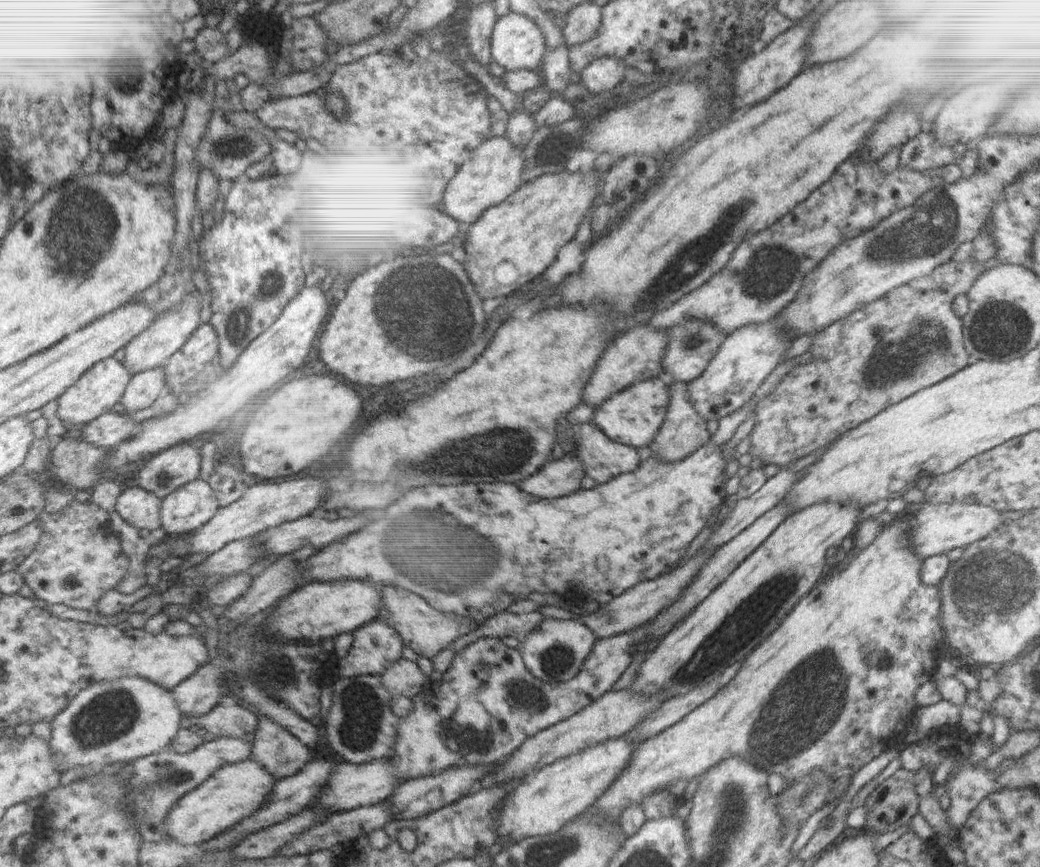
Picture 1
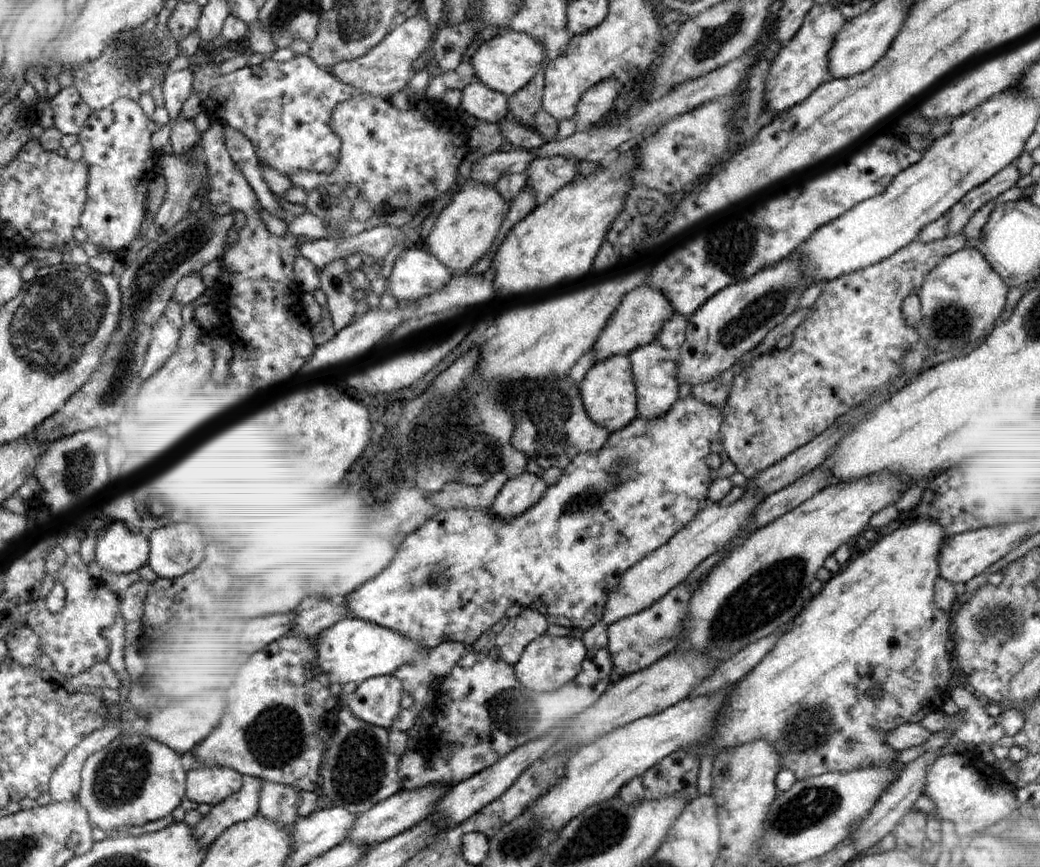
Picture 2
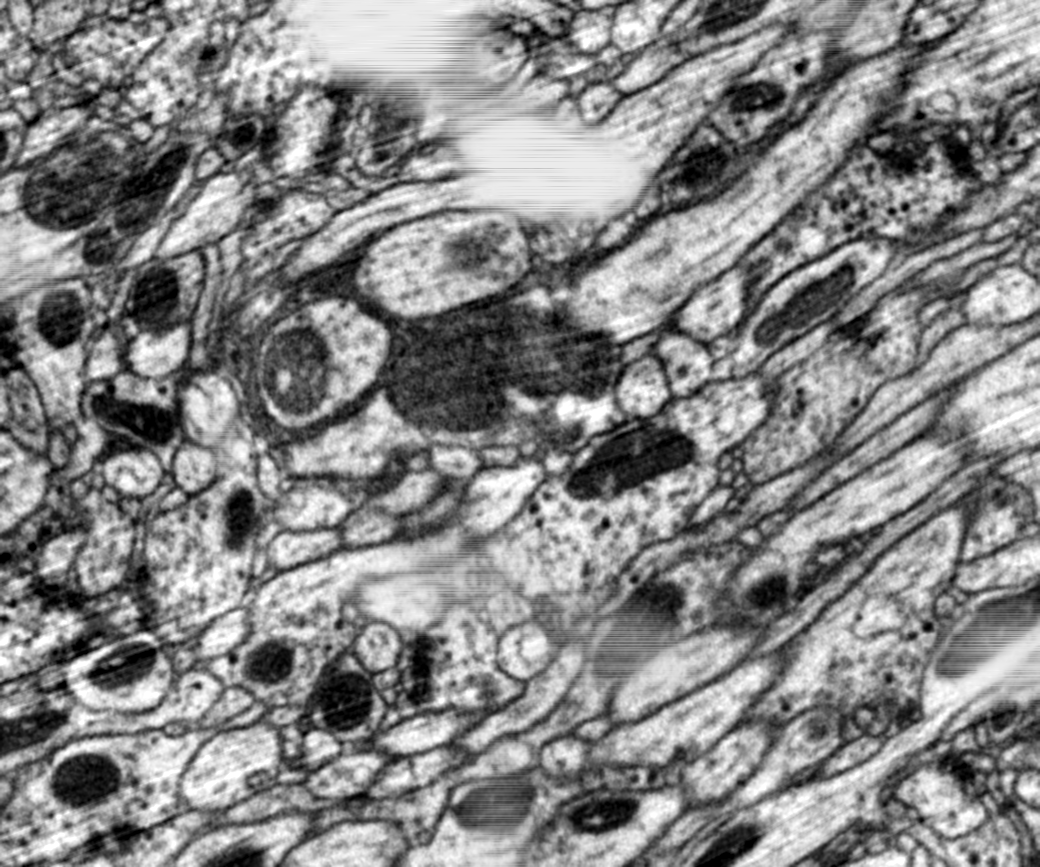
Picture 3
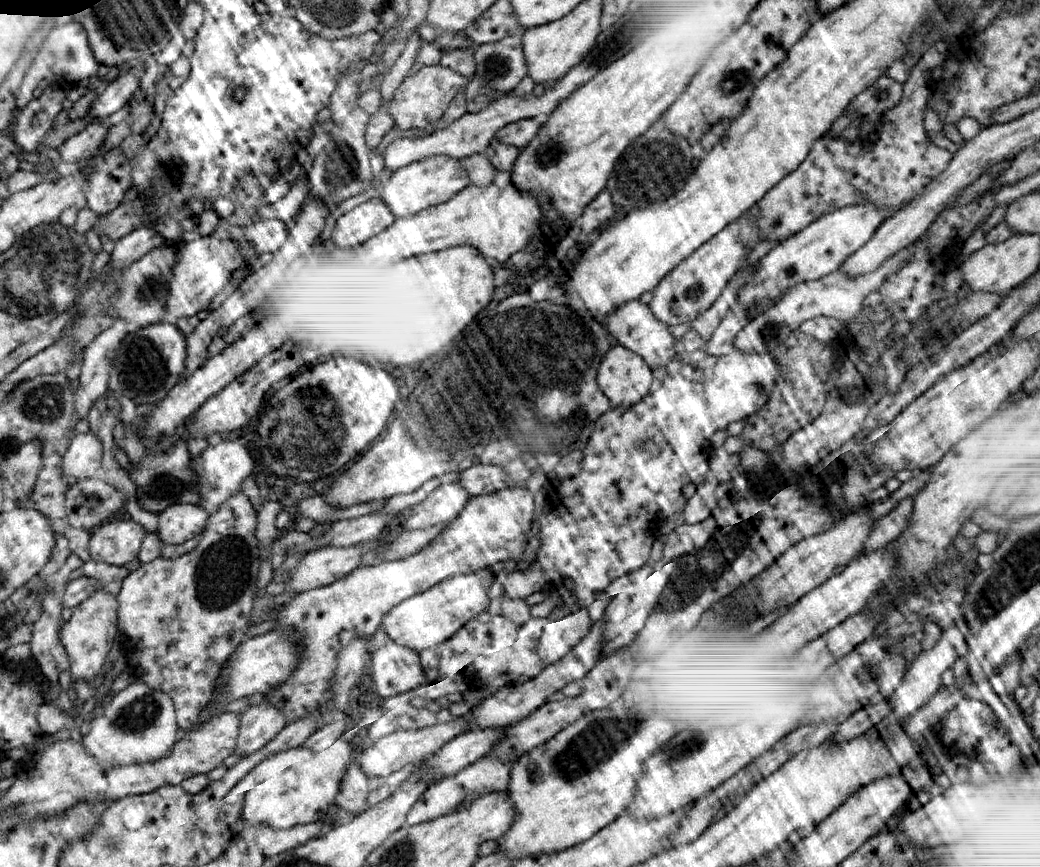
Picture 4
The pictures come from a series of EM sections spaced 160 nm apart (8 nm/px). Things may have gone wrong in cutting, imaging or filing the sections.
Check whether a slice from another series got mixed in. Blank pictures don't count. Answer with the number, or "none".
none

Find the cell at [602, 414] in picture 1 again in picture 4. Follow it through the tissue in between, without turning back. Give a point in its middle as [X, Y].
[623, 377]

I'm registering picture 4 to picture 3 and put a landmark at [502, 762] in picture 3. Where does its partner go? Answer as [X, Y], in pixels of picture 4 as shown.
[555, 735]

